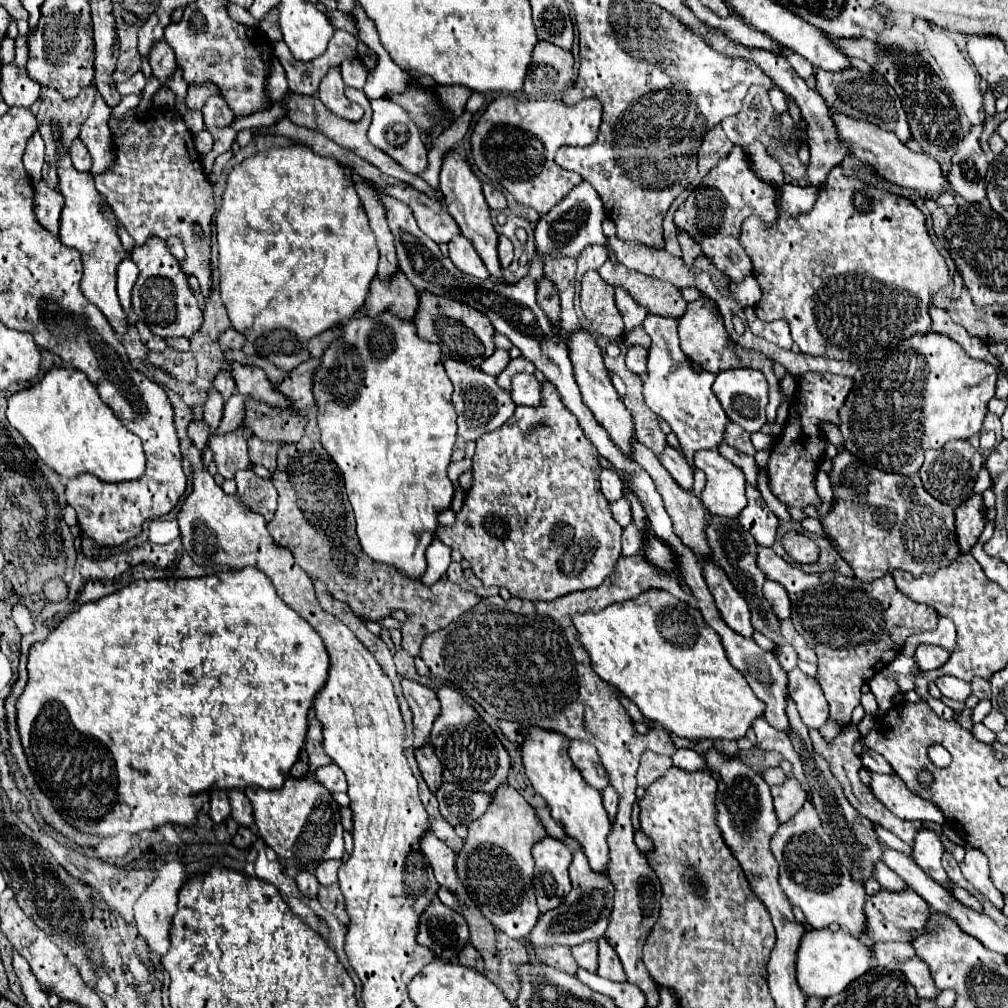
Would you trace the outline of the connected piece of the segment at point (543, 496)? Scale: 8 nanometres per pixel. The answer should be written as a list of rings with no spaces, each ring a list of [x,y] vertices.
[[[546,380],[540,386],[544,394],[540,406],[518,406],[502,428],[476,440],[474,480],[464,506],[452,526],[436,528],[436,536],[470,562],[484,586],[506,588],[520,600],[556,600],[570,592],[598,588],[622,558],[622,526],[612,518],[610,502],[600,490],[600,454],[580,430],[576,416],[560,402],[556,386]]]

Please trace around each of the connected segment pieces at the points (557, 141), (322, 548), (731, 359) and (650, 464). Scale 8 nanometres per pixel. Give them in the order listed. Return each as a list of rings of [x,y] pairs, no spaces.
[[[498,96],[488,104],[486,112],[472,134],[472,152],[476,166],[490,182],[500,182],[518,204],[536,208],[542,216],[556,206],[574,186],[582,182],[580,174],[562,170],[554,162],[560,146],[588,146],[596,140],[602,122],[602,104],[596,98],[580,100],[574,106],[552,100],[520,100],[514,96]]]
[[[304,436],[296,444],[282,444],[278,450],[278,468],[272,474],[272,482],[278,490],[278,510],[272,518],[272,522],[268,522],[268,532],[276,544],[280,544],[292,552],[298,566],[304,568],[308,576],[322,578],[328,586],[328,592],[334,598],[346,602],[356,612],[356,616],[378,622],[380,618],[388,616],[392,610],[404,610],[408,614],[408,620],[402,622],[402,634],[404,634],[402,648],[406,652],[410,652],[412,656],[418,656],[426,634],[442,630],[444,626],[454,622],[458,616],[468,612],[472,606],[476,606],[480,602],[480,598],[474,592],[462,590],[448,578],[442,578],[432,586],[426,586],[426,584],[422,584],[422,580],[404,578],[404,574],[400,574],[400,570],[392,570],[392,566],[372,562],[372,558],[368,558],[362,552],[360,542],[356,538],[352,506],[344,498],[344,488],[342,488],[340,478],[342,478],[342,474],[340,474],[338,466],[332,462],[332,458],[328,458],[328,452],[324,450],[324,446],[320,442]]]
[[[708,298],[708,306],[704,306],[704,302],[694,300],[688,304],[686,314],[682,316],[682,320],[678,322],[678,336],[680,339],[682,350],[692,358],[692,360],[702,360],[702,368],[708,372],[722,372],[728,368],[756,368],[760,372],[764,372],[768,386],[770,386],[770,404],[766,407],[767,423],[776,420],[776,410],[778,406],[786,400],[780,382],[774,378],[772,372],[772,362],[758,352],[748,352],[748,350],[740,350],[738,346],[734,346],[728,338],[728,332],[724,328],[724,320],[722,314],[718,310],[718,306],[714,304],[714,300]]]
[[[632,438],[632,458],[636,464],[640,464],[654,480],[656,484],[656,490],[660,492],[660,496],[664,498],[664,506],[674,522],[674,530],[676,534],[682,538],[682,542],[694,550],[694,554],[698,558],[710,558],[710,546],[706,542],[706,534],[704,534],[704,528],[706,528],[706,508],[704,504],[700,502],[700,498],[696,498],[692,492],[688,490],[680,490],[680,486],[676,486],[676,480],[668,474],[668,470],[664,470],[664,466],[660,464],[660,460],[656,458],[656,454],[652,450],[648,450],[644,444],[640,444],[636,438]]]

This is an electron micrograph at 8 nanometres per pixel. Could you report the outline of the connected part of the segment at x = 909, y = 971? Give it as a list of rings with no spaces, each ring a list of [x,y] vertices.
[[[912,956],[906,962],[900,962],[898,968],[902,970],[902,974],[906,974],[906,978],[912,982],[912,986],[918,992],[918,998],[934,998],[940,994],[940,990],[934,986],[932,978],[930,978],[930,970],[928,964],[924,960],[920,960],[918,956]]]

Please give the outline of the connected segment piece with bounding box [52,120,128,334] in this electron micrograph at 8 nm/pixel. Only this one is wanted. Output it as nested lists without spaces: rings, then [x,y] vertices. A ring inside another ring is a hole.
[[[52,120],[52,136],[58,146],[58,190],[64,196],[64,208],[62,208],[62,218],[60,218],[60,240],[64,246],[76,248],[82,256],[82,266],[84,266],[84,278],[82,278],[82,292],[84,296],[96,304],[102,314],[108,318],[112,328],[118,334],[124,334],[126,328],[126,314],[118,302],[116,294],[116,268],[128,256],[124,250],[120,238],[118,238],[118,222],[112,210],[108,210],[104,198],[100,198],[96,186],[94,186],[94,176],[92,172],[78,172],[66,148],[60,142],[60,126],[56,120]]]

